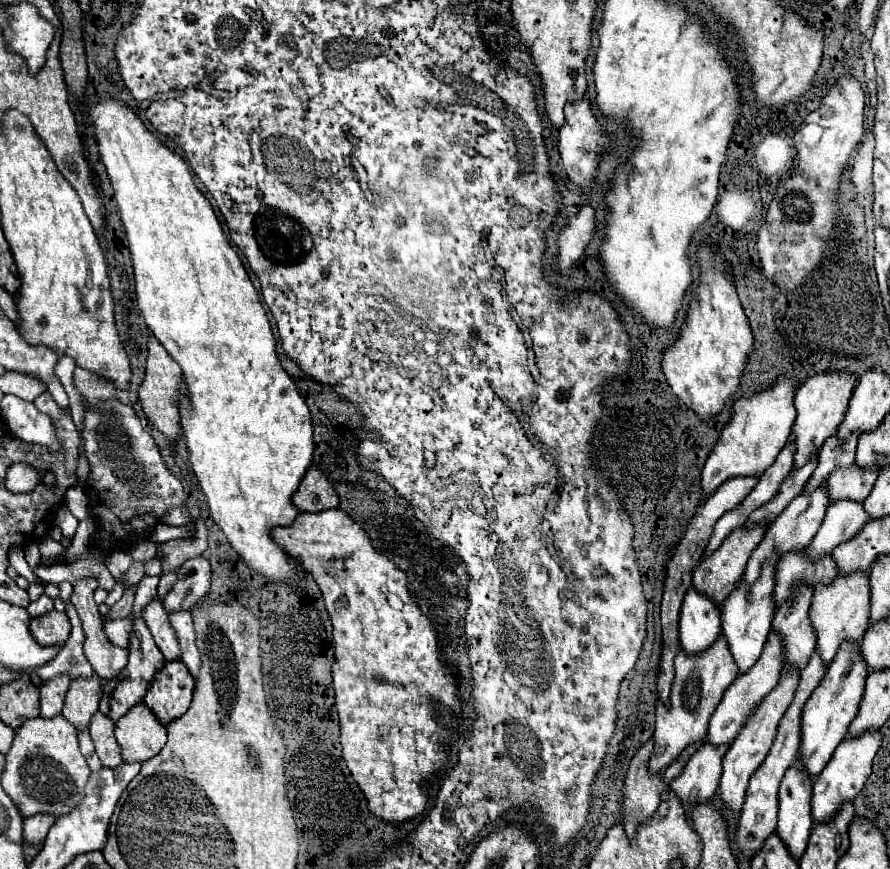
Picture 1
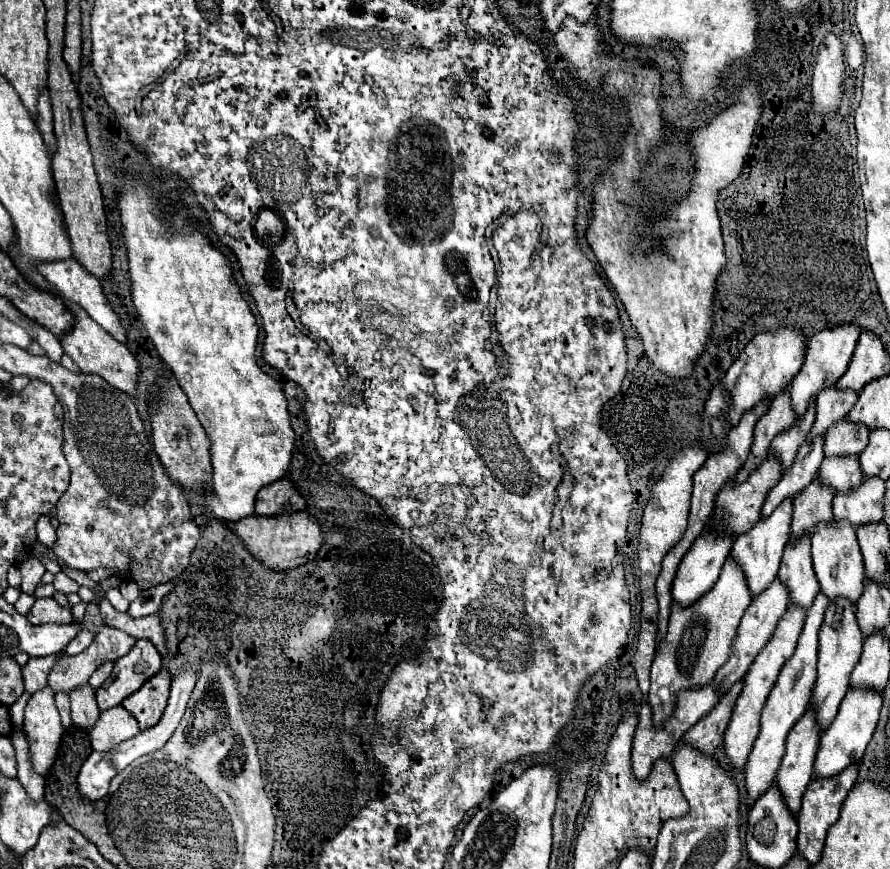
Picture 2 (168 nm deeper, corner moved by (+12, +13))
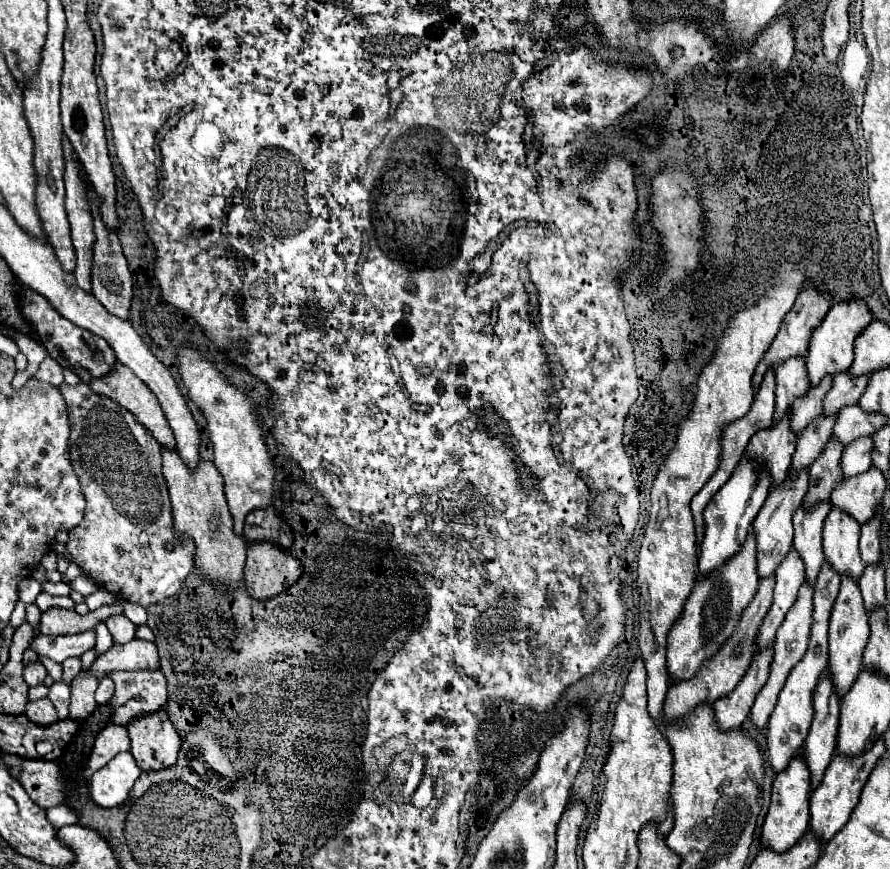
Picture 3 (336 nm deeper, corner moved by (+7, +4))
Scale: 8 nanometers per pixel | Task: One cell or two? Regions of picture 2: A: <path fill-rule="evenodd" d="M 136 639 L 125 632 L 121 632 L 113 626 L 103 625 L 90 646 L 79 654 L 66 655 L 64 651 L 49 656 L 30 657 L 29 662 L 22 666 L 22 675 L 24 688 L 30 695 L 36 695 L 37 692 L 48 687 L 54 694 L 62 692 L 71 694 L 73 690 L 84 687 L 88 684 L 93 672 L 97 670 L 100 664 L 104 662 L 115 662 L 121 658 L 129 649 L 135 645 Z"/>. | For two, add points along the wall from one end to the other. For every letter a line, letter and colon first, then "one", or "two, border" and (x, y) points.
A: two, border (64, 654), (52, 665), (47, 676), (48, 686)

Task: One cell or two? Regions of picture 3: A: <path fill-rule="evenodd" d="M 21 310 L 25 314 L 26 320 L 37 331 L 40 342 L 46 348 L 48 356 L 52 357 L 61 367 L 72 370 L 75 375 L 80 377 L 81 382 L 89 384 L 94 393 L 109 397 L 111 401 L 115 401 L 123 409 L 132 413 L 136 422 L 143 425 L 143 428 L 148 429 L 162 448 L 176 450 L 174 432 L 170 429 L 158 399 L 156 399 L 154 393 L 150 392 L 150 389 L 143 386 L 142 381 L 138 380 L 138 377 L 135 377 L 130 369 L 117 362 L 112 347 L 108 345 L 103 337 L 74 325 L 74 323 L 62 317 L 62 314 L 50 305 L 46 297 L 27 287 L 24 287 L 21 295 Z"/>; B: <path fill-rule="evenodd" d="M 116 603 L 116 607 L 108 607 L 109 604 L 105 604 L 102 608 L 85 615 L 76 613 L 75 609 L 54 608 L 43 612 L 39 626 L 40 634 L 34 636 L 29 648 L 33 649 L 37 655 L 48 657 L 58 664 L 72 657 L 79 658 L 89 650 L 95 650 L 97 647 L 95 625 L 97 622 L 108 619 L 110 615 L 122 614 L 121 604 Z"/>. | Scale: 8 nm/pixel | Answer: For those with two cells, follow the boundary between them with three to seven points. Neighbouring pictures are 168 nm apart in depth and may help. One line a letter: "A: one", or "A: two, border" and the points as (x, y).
A: two, border (116, 361), (108, 375), (92, 379), (89, 383)
B: two, border (94, 629), (91, 628), (74, 634), (58, 636), (40, 634)

